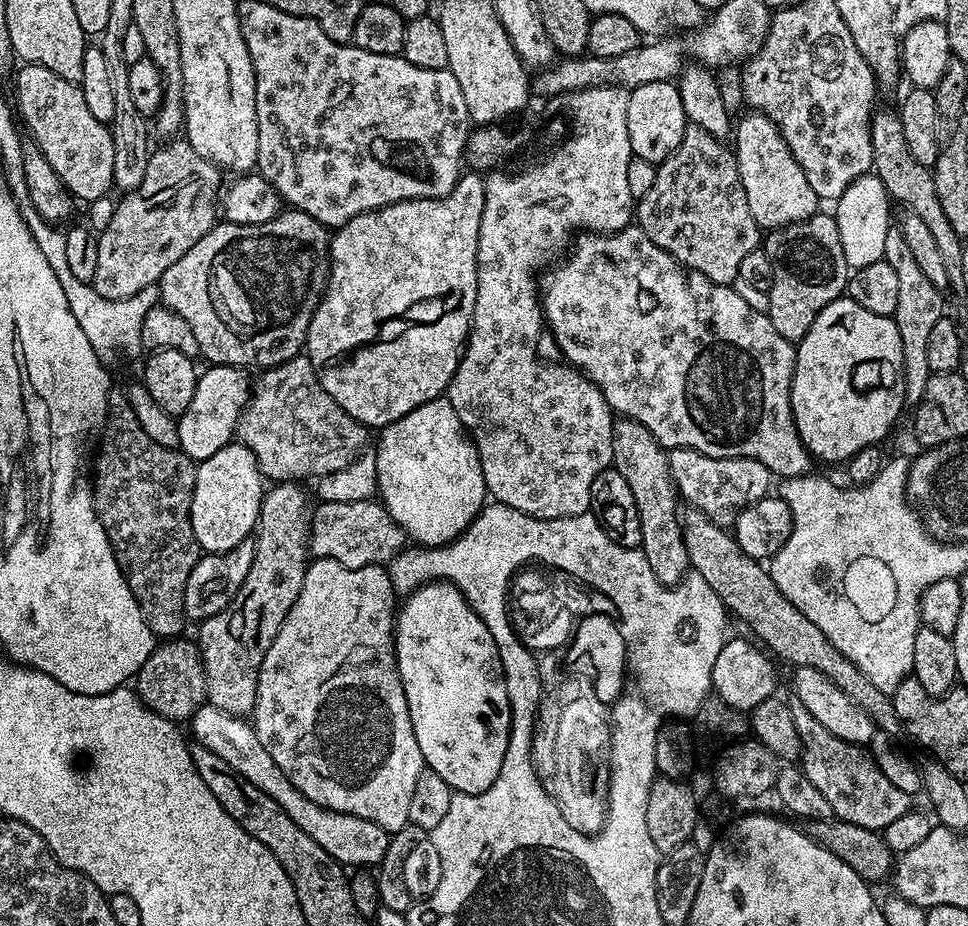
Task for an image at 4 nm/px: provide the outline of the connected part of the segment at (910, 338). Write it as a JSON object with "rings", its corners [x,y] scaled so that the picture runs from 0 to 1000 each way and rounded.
{"rings":[[[918,245],[915,253],[915,270],[913,271],[913,281],[919,283],[920,289],[926,293],[928,299],[928,335],[925,339],[926,351],[928,352],[928,361],[932,365],[932,391],[934,392],[934,430],[939,437],[945,438],[949,436],[952,425],[957,421],[957,413],[963,407],[961,400],[961,391],[959,389],[959,367],[964,353],[977,339],[975,333],[975,324],[972,312],[965,309],[965,305],[961,305],[961,300],[957,300],[957,296],[952,296],[948,283],[944,283],[944,274],[940,274],[940,266],[936,266],[936,261],[932,258],[929,245]]]}

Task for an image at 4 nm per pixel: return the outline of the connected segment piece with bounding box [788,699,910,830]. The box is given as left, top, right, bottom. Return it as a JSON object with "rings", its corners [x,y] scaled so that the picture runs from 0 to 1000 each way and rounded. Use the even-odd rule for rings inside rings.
{"rings":[[[819,755],[814,766],[824,787],[830,834],[837,844],[841,844],[841,849],[845,849],[853,866],[857,866],[863,884],[882,888],[882,892],[912,896],[919,892],[919,888],[940,876],[940,861],[928,853],[928,849],[923,849],[911,832],[907,832],[907,823],[903,823],[896,807],[879,803],[857,793],[857,788],[853,788],[853,784],[849,784],[849,780],[845,780],[845,775],[829,762],[829,758]]]}

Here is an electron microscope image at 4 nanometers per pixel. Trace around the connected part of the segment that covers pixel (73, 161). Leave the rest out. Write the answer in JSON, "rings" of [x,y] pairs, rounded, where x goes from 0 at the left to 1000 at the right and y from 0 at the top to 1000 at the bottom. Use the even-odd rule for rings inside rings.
{"rings":[[[25,69],[22,75],[14,82],[14,117],[24,137],[25,134],[29,137],[29,143],[33,146],[30,148],[41,159],[43,166],[48,166],[48,175],[56,179],[56,186],[60,192],[64,192],[66,202],[80,217],[105,215],[118,203],[118,153],[115,137],[101,132],[101,127],[93,123],[82,91],[60,84],[60,80],[56,80],[56,76],[48,76],[48,71]]]}

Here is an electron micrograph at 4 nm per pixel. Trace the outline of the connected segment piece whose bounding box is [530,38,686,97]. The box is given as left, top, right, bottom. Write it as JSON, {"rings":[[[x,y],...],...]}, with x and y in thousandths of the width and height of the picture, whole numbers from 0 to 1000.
{"rings":[[[678,41],[673,45],[662,46],[660,52],[651,54],[651,58],[643,58],[638,63],[618,63],[600,58],[594,63],[580,64],[553,79],[548,91],[549,98],[553,103],[555,99],[558,104],[582,105],[588,99],[600,99],[623,91],[638,91],[643,95],[652,97],[659,93],[667,93],[667,89],[697,87],[709,72],[707,48],[702,43],[686,42],[690,41]]]}

